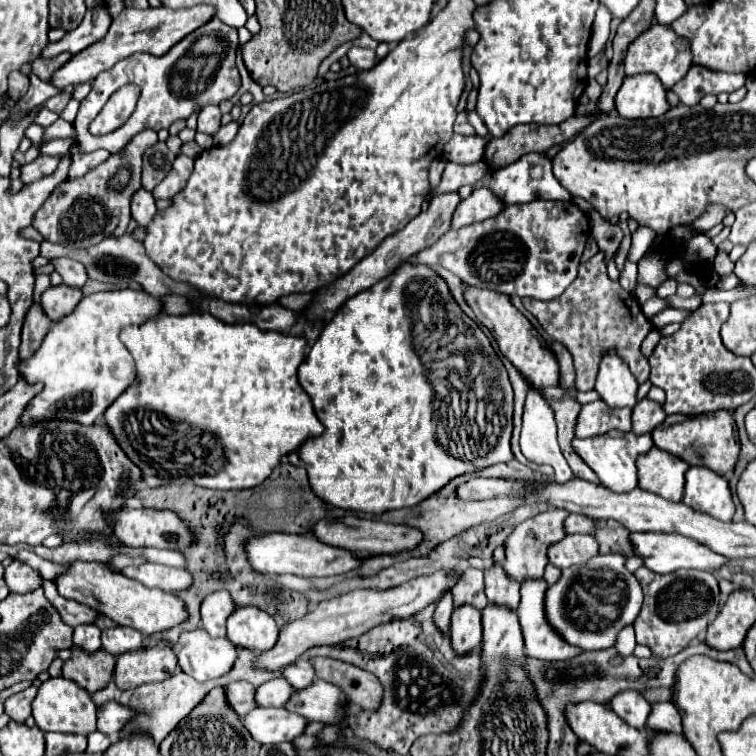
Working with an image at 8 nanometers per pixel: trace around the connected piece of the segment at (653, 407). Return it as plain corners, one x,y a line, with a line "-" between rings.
643,399
633,407
633,433
651,433
655,425
659,425
665,417
667,415
657,401

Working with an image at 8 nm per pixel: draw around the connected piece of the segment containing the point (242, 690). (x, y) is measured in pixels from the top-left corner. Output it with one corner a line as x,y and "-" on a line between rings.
235,681
225,687
225,691
229,693
229,705
233,705
237,715
245,717
249,711
253,711
257,707
255,689
257,689
255,685
245,683
245,681

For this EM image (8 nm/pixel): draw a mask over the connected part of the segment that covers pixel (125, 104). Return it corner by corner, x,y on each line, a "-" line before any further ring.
123,85
117,89
107,105
101,109
101,113
91,121
89,133
91,135
105,135
115,129
119,129
135,111
139,99
139,87
137,85

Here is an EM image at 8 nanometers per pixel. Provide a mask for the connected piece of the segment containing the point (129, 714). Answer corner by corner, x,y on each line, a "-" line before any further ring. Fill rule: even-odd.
105,703
97,709
97,731
115,739
119,731
137,717
137,711
121,703

